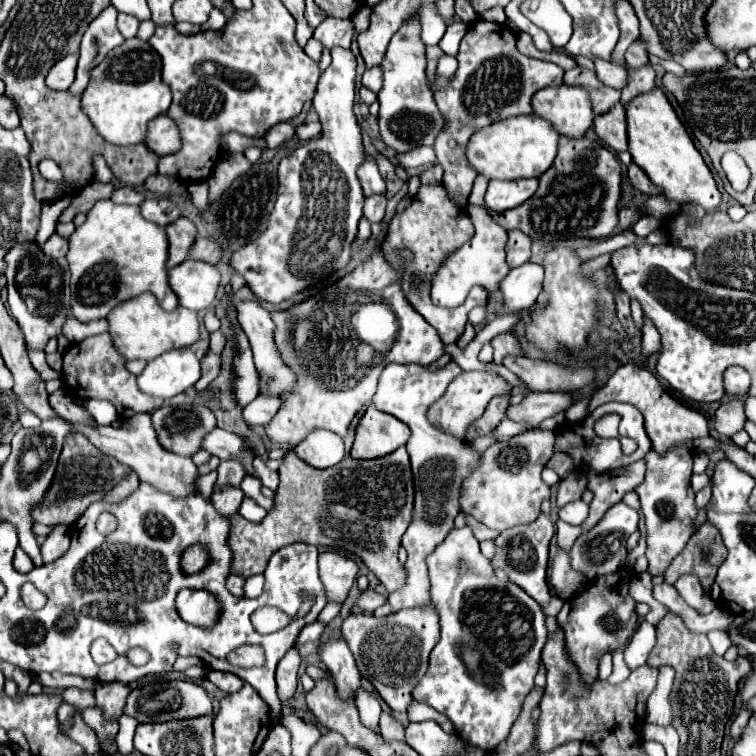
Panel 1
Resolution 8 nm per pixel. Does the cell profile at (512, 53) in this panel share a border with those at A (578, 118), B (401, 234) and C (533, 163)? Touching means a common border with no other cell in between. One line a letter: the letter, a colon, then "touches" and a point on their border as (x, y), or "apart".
A: touches (538, 91)
B: touches (449, 197)
C: touches (482, 127)

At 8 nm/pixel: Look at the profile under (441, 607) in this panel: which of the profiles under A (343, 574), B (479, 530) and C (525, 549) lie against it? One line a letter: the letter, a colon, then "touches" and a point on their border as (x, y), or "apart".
A: apart
B: touches (472, 532)
C: touches (526, 593)

